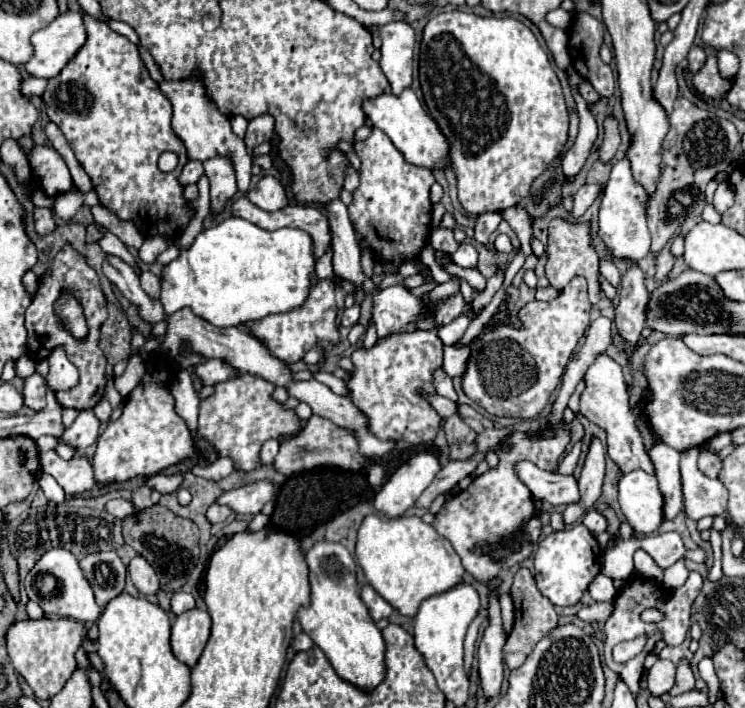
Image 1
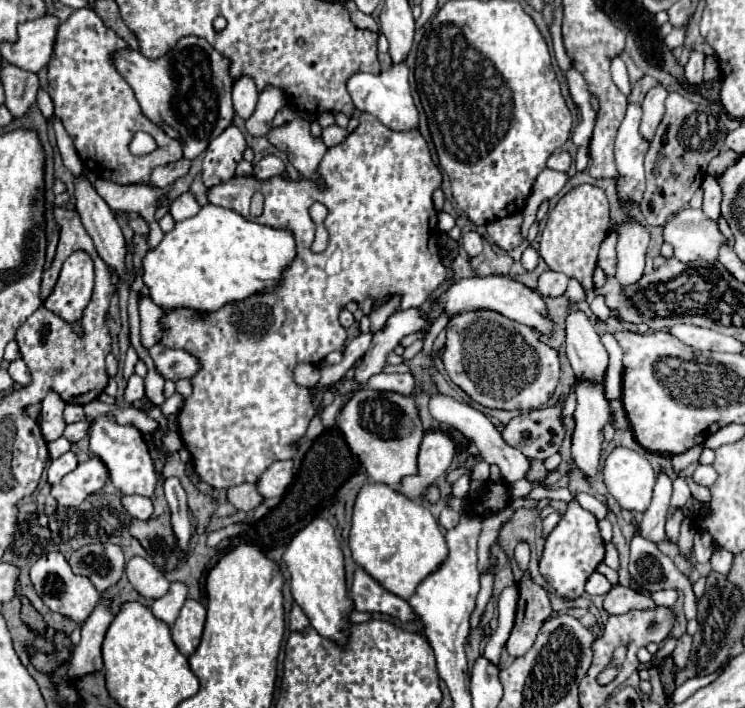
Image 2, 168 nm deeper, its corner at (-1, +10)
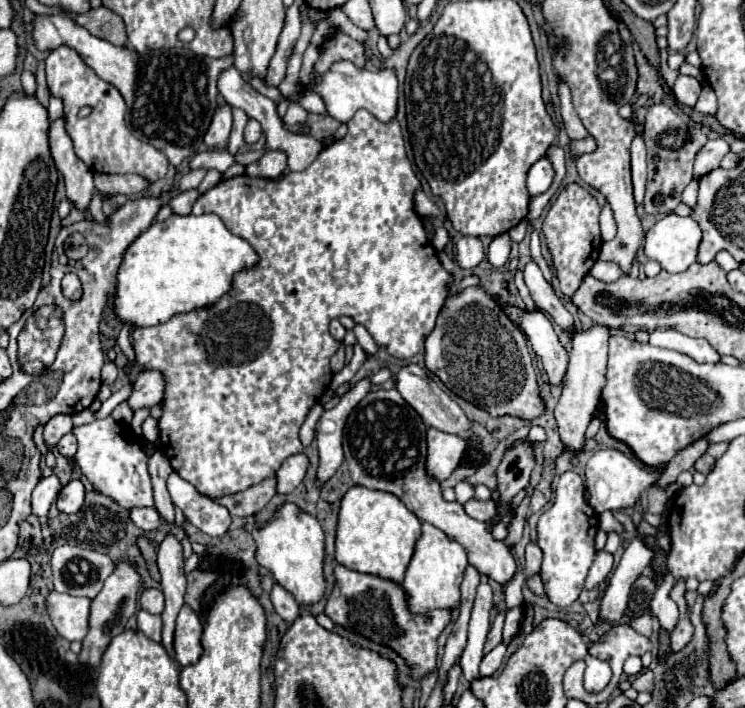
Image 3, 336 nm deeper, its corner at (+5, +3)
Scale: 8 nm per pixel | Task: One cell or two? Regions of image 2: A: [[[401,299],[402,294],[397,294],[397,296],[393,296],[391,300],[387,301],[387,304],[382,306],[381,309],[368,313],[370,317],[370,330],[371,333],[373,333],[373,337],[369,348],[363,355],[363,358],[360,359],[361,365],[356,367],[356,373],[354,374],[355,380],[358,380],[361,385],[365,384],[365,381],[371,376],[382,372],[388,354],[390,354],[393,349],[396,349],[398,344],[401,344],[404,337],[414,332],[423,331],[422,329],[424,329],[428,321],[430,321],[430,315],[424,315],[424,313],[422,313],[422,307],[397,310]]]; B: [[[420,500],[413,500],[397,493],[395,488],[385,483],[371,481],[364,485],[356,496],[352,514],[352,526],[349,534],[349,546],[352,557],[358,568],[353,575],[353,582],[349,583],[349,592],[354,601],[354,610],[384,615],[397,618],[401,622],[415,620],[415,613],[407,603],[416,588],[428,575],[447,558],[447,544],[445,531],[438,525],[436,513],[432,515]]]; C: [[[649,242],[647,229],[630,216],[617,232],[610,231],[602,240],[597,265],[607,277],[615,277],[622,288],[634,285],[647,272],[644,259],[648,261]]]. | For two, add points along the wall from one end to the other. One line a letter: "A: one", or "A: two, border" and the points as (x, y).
A: two, border (396, 310), (385, 322), (373, 333)
B: two, border (359, 566), (386, 589), (406, 601)
C: two, border (617, 232), (616, 254), (615, 276)

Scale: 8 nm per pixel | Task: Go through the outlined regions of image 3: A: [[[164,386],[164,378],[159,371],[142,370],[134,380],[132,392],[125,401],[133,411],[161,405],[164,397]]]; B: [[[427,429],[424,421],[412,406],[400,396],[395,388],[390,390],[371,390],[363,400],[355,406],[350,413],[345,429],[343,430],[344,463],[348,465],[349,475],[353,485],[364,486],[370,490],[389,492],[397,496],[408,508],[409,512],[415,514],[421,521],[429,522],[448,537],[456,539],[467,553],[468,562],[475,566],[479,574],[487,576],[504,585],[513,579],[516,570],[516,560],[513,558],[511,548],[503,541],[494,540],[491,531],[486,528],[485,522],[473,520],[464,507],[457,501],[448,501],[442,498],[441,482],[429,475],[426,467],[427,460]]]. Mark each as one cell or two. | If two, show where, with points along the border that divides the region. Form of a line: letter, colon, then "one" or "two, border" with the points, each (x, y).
A: one
B: one

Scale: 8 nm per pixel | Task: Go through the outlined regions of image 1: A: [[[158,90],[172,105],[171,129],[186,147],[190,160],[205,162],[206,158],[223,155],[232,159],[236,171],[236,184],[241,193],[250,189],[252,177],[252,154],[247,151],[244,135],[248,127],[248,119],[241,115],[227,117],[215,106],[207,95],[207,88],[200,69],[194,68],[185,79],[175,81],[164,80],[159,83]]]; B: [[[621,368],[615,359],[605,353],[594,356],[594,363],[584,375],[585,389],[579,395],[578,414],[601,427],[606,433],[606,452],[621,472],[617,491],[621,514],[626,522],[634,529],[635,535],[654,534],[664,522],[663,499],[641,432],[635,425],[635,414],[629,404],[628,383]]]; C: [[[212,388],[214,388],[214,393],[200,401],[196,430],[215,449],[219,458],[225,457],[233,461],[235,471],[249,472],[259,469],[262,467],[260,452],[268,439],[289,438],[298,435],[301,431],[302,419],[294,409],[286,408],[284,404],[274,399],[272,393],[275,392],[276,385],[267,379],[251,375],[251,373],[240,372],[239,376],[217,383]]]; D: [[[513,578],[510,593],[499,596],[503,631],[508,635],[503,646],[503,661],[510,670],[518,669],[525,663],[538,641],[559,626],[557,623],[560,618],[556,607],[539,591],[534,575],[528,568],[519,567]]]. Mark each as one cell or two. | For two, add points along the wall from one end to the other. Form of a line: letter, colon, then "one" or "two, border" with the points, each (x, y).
A: two, border (230, 118), (231, 129), (239, 137), (243, 138)
B: two, border (621, 473), (634, 468), (640, 468), (653, 474)
C: one
D: two, border (509, 593), (513, 601), (513, 624), (508, 636)

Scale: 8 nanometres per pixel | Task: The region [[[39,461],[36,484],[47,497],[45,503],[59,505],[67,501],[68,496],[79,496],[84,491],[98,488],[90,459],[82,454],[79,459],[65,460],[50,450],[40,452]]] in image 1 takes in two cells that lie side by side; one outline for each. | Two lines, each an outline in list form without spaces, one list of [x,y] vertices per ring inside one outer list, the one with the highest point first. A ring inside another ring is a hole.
[[[50,450],[40,452],[39,461],[40,470],[51,475],[68,496],[79,496],[84,491],[98,488],[90,459],[82,454],[79,459],[65,460],[57,452]]]
[[[39,470],[39,474],[37,474],[36,484],[37,489],[41,487],[45,497],[47,497],[45,503],[59,505],[67,501],[66,491],[57,484],[57,481],[51,475],[46,474],[43,470]]]

